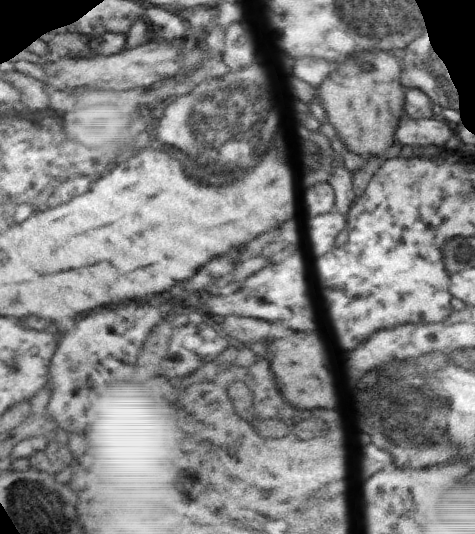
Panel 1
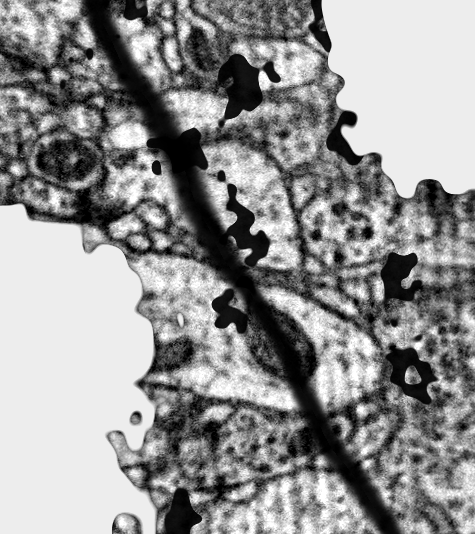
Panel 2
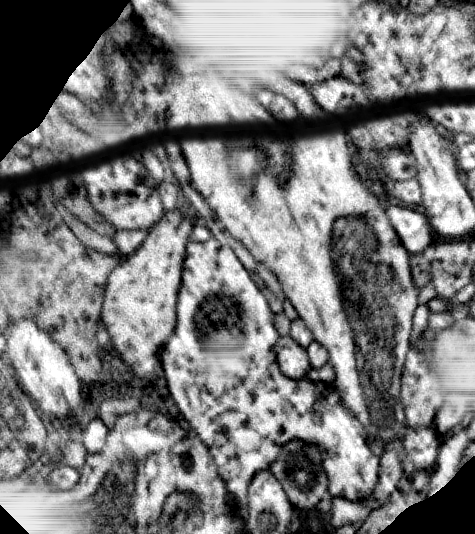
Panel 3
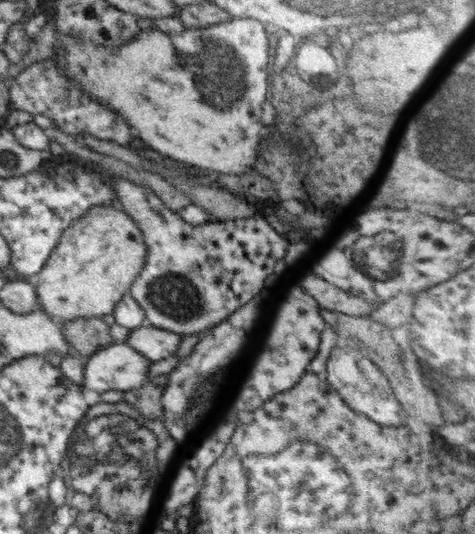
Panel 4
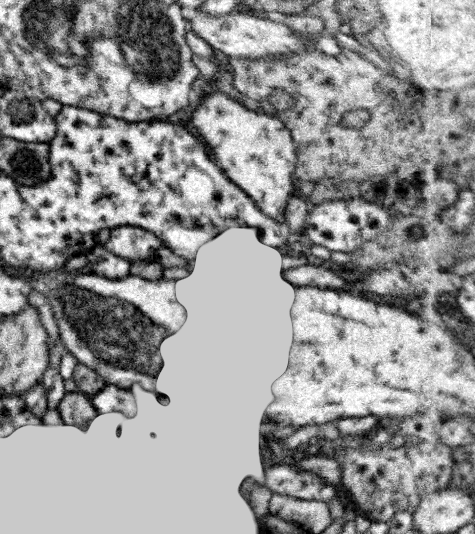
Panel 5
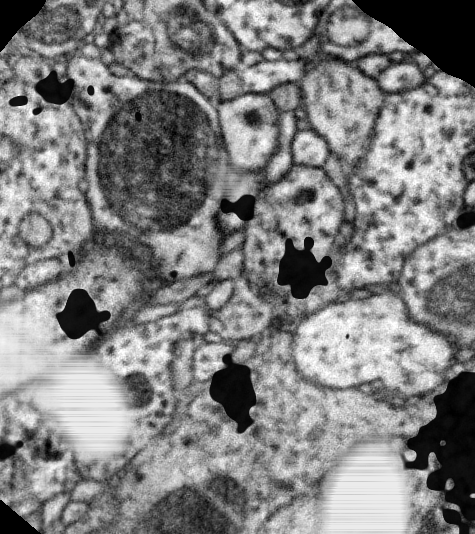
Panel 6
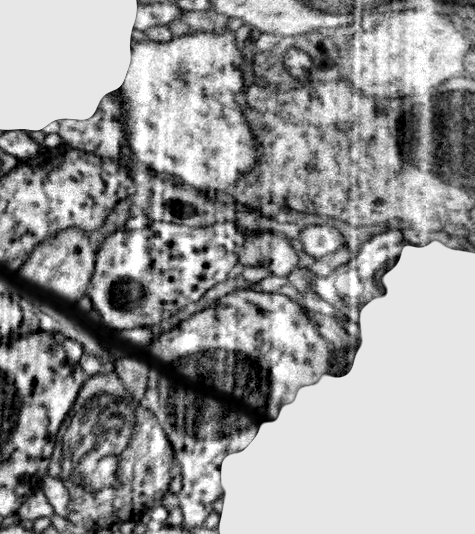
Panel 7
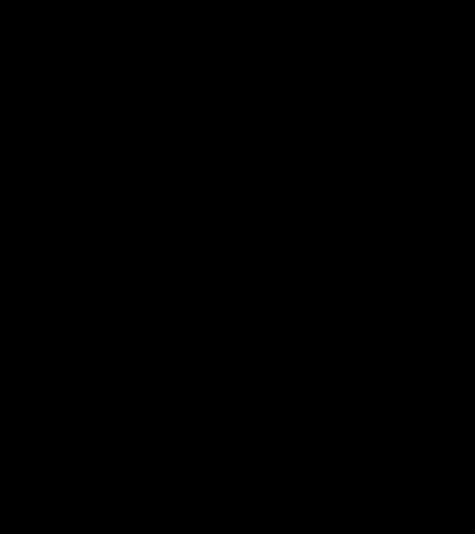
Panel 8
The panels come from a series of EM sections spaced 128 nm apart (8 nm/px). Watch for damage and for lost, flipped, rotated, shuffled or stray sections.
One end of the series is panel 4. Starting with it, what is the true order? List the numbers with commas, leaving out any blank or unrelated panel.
4, 7, 6, 1, 5, 3, 2

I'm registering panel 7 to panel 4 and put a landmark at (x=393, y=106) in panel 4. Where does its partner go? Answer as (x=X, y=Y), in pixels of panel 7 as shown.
(x=367, y=101)

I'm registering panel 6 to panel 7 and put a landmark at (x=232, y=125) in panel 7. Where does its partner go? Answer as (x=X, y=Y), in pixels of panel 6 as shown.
(x=353, y=366)

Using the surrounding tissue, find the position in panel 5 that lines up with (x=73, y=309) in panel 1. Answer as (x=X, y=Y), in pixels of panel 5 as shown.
(x=417, y=322)

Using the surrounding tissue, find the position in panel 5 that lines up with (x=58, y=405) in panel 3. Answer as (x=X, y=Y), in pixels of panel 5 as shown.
(x=245, y=34)

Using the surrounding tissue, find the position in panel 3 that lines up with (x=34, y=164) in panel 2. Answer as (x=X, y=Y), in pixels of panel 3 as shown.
(x=321, y=482)

